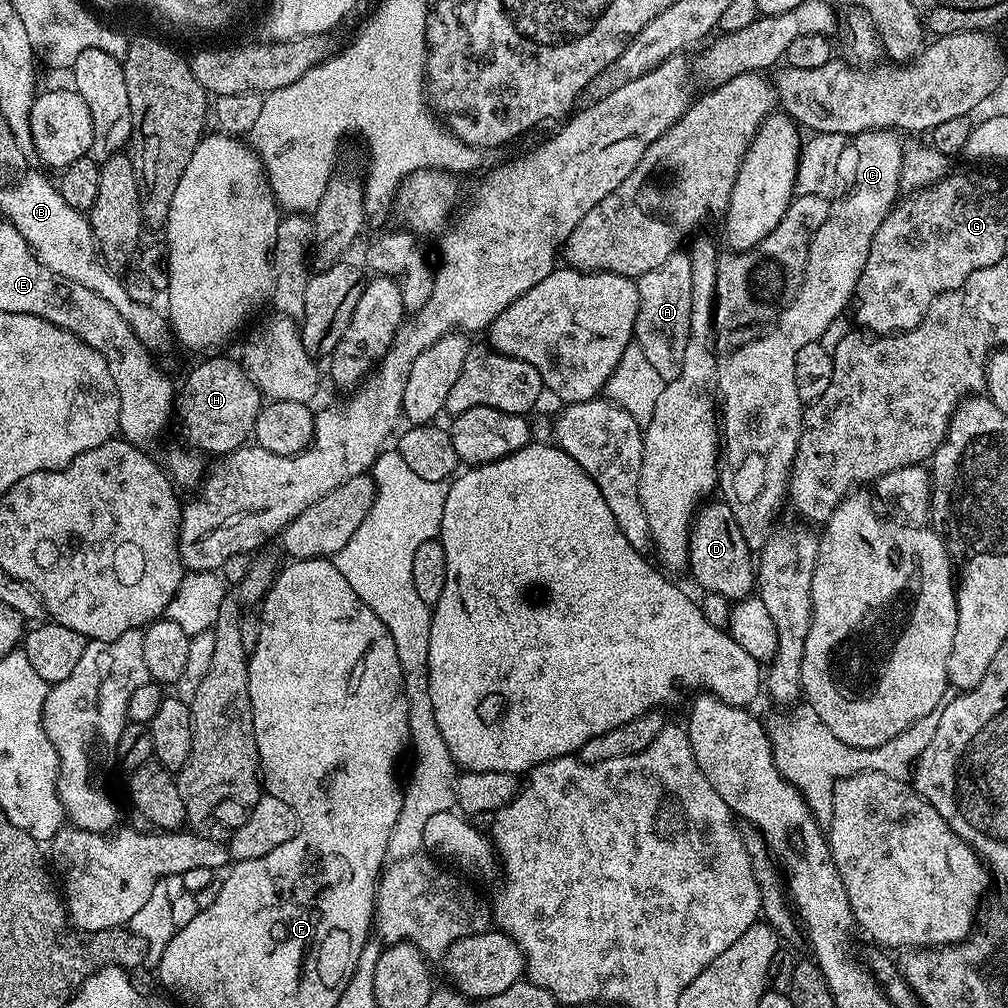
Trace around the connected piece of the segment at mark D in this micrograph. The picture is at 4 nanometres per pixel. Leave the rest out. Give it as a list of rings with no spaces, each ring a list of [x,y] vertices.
[[[713,499],[697,511],[688,539],[687,571],[692,572],[705,593],[720,594],[731,602],[744,600],[757,591],[754,549],[747,544],[737,519],[731,513],[731,506],[723,499]]]

